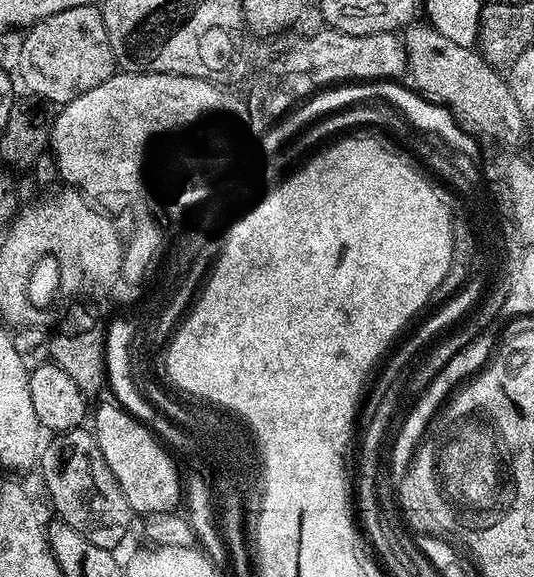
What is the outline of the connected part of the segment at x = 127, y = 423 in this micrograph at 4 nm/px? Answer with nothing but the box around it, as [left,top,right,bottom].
[92,400,184,516]

